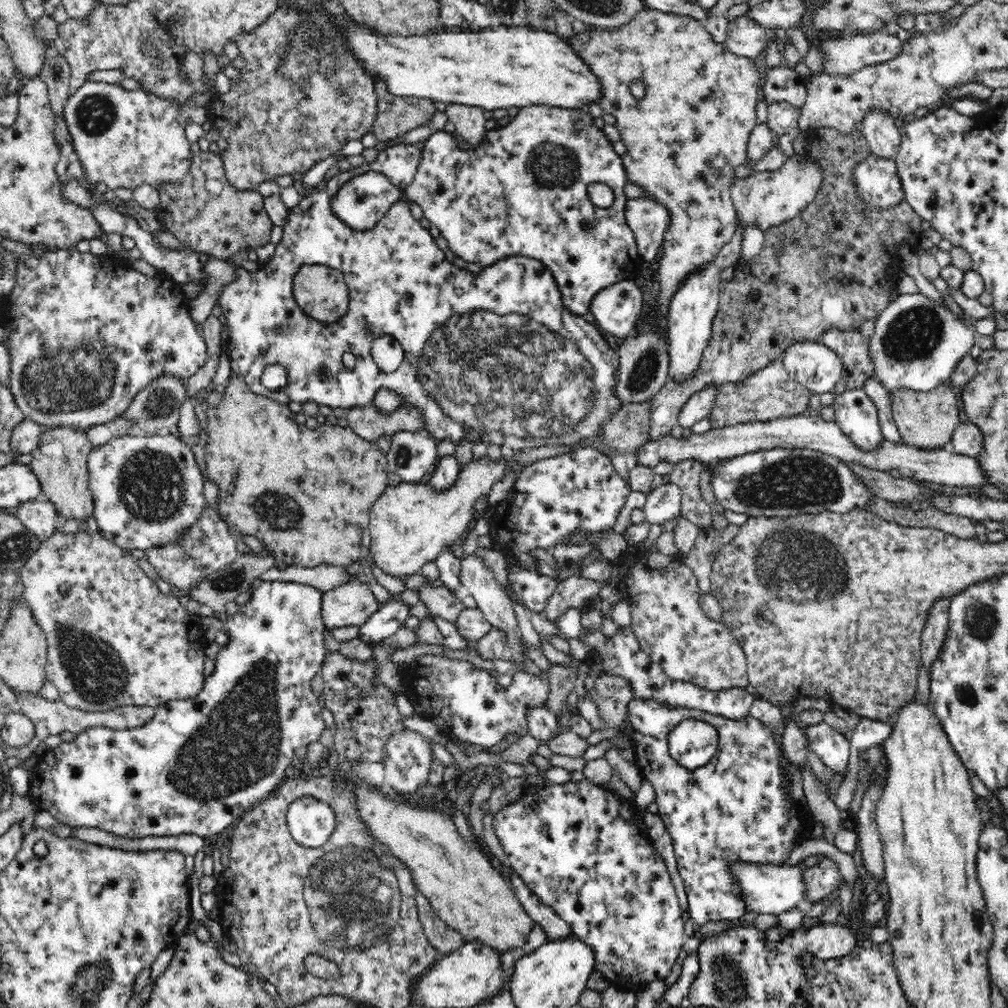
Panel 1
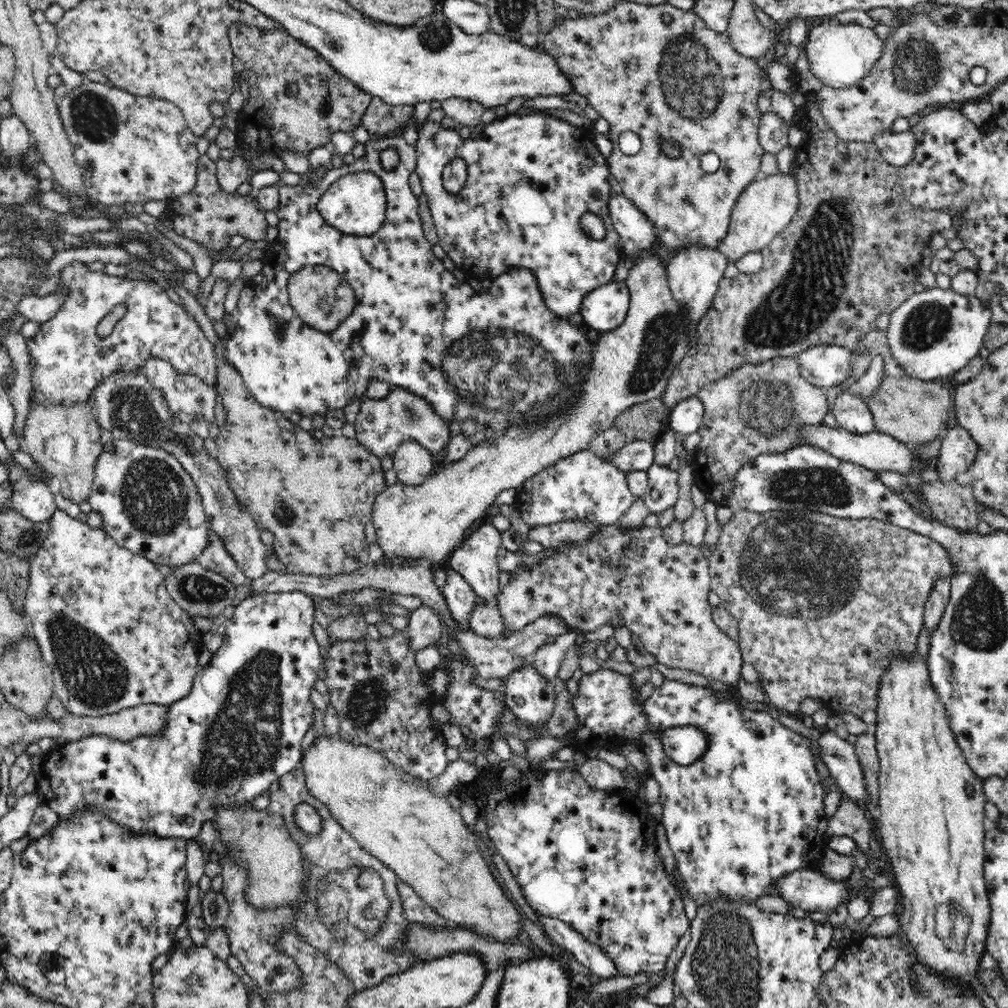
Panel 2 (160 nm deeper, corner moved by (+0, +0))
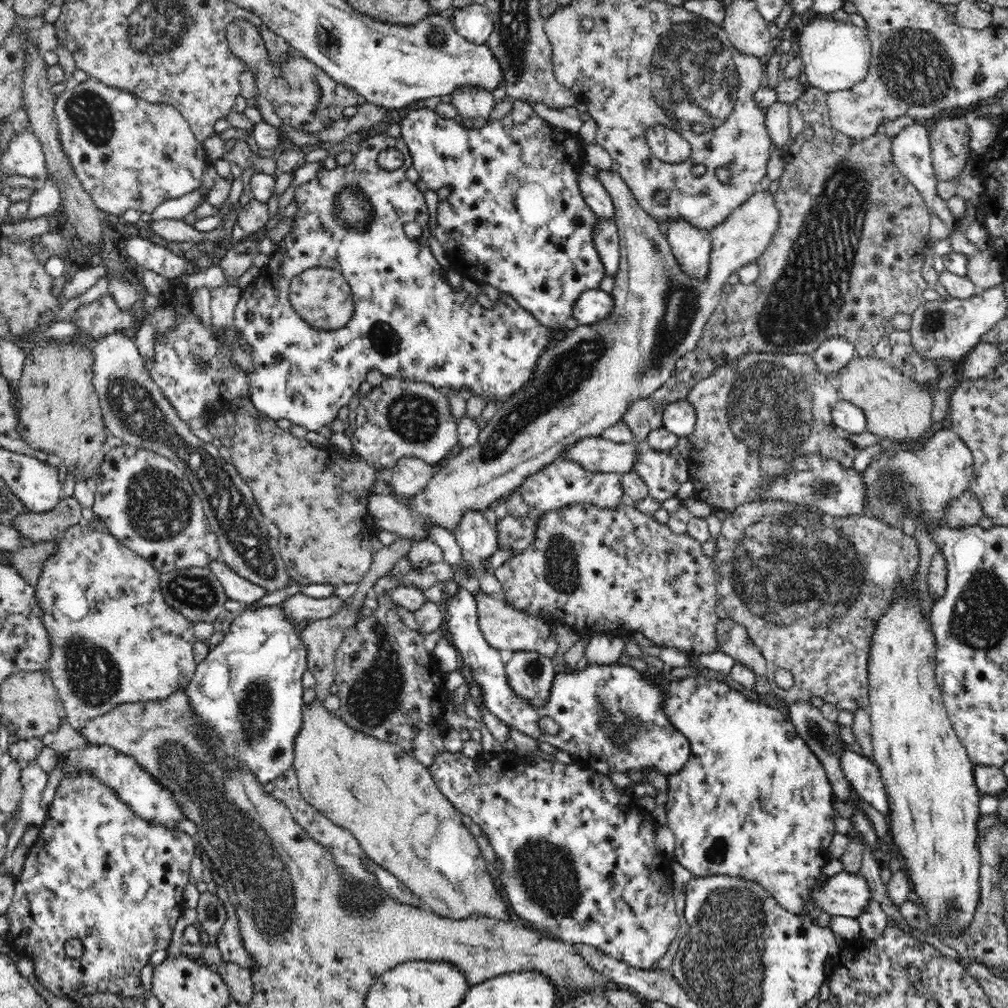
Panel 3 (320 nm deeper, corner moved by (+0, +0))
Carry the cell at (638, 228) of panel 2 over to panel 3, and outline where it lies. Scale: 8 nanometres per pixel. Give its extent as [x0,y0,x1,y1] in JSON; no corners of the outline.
[578,174,616,220]

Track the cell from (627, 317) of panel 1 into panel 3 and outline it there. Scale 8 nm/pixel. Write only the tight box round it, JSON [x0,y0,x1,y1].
[573,289,615,326]

